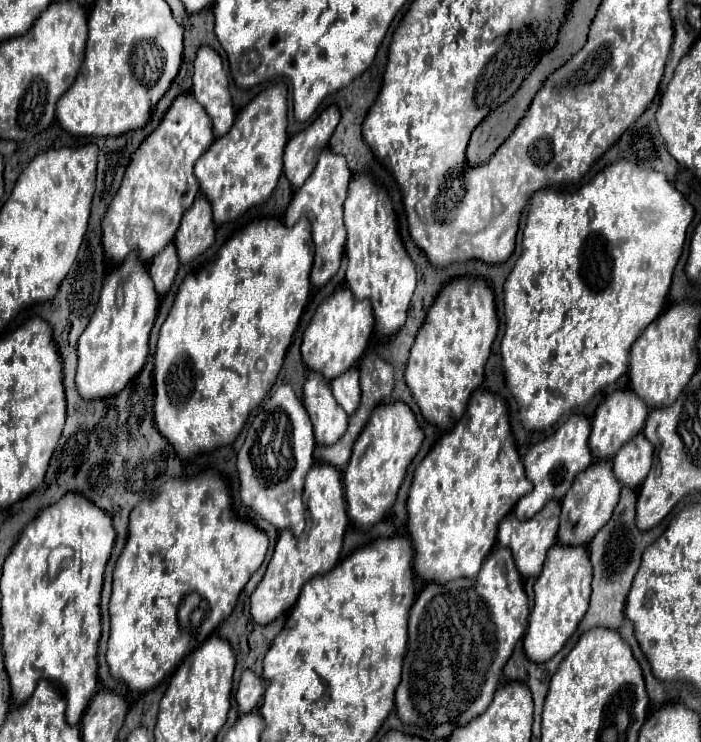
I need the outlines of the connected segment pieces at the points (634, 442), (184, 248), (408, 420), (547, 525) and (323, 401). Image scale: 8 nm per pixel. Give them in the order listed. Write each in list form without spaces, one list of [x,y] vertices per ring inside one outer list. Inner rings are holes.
[[[643,433],[635,435],[627,445],[619,449],[613,457],[615,475],[623,485],[639,487],[647,477],[653,463],[653,445],[645,439]]]
[[[201,193],[191,209],[185,211],[181,225],[175,235],[175,245],[181,263],[189,263],[203,251],[207,251],[215,241],[215,223],[209,199]]]
[[[381,403],[373,409],[369,423],[361,431],[359,439],[353,445],[353,455],[345,469],[345,499],[347,499],[347,515],[351,521],[363,527],[371,527],[379,523],[391,505],[397,499],[397,491],[403,483],[407,465],[417,455],[423,441],[423,431],[417,425],[415,413],[403,403]],[[351,499],[351,513],[349,513]]]
[[[551,499],[547,501],[547,505],[543,507],[543,511],[539,511],[539,515],[535,515],[529,521],[519,521],[513,513],[509,513],[503,523],[499,525],[499,533],[497,533],[497,543],[501,547],[509,547],[515,559],[515,565],[519,569],[519,573],[523,575],[523,579],[527,577],[539,577],[541,575],[541,567],[545,561],[545,555],[549,551],[549,547],[557,541],[557,527],[559,527],[559,515],[561,515],[561,503]]]
[[[309,371],[303,385],[303,407],[311,417],[317,445],[333,445],[347,431],[347,413],[335,403],[329,381],[317,371]]]

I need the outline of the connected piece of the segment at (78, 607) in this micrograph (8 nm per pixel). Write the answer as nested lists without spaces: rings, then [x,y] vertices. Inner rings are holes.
[[[79,493],[63,495],[55,505],[43,509],[19,535],[15,547],[3,563],[1,575],[1,649],[5,655],[5,669],[11,681],[11,691],[15,703],[25,703],[35,691],[41,679],[53,683],[67,699],[67,723],[79,725],[91,695],[97,689],[97,645],[101,637],[101,589],[103,589],[103,573],[109,561],[111,549],[115,543],[115,529],[111,525],[111,517],[95,507],[89,499]],[[67,545],[75,551],[69,561],[62,564],[55,579],[47,575],[47,557],[59,547]]]

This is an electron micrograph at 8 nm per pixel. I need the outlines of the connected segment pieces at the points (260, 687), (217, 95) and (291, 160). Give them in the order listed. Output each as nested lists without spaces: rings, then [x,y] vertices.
[[[247,669],[243,671],[241,675],[241,681],[239,681],[239,689],[237,689],[237,703],[239,703],[239,713],[249,713],[249,711],[255,711],[265,695],[265,687],[269,683],[255,675],[255,671]]]
[[[201,45],[197,49],[193,73],[193,97],[197,97],[197,101],[211,117],[215,137],[225,135],[235,123],[235,109],[223,61],[209,45]]]
[[[329,105],[307,129],[293,135],[285,145],[283,173],[295,189],[299,189],[315,167],[315,159],[327,147],[335,127],[339,125],[339,107]]]

